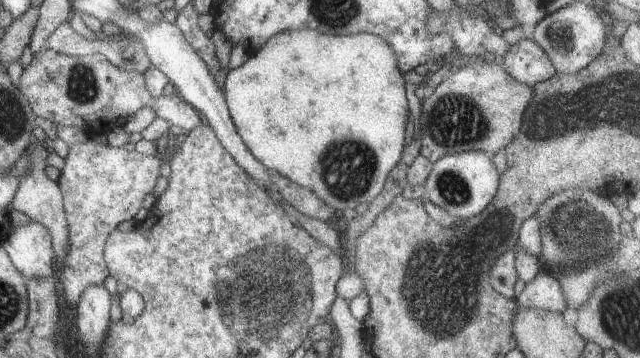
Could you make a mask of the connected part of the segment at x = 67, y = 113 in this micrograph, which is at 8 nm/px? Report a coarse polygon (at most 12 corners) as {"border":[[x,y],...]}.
{"border":[[42,49],[19,91],[36,118],[86,132],[144,106],[187,133],[204,122],[144,73]]}

